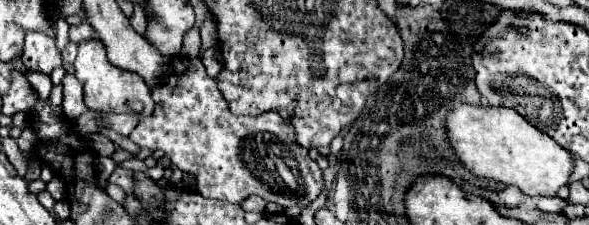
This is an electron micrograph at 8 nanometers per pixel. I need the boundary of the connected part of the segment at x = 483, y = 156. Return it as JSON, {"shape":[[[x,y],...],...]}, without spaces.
{"shape":[[[457,106],[445,116],[447,140],[457,160],[475,176],[495,180],[505,186],[517,186],[527,196],[555,196],[569,182],[573,162],[553,138],[531,126],[513,108],[493,106]]]}

